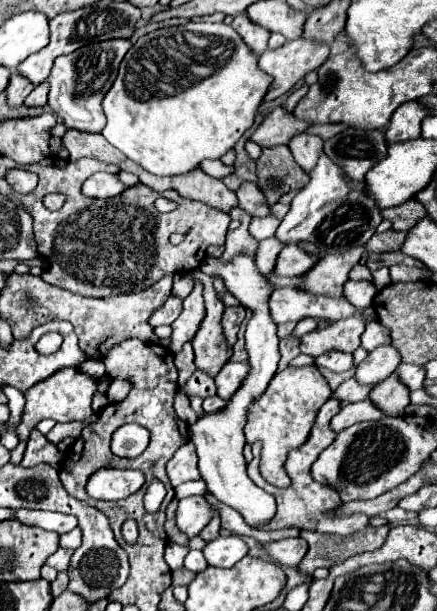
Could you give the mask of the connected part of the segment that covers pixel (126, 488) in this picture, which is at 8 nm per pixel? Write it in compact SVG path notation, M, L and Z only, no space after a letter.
M104 466L90 476L86 484L86 492L90 498L96 500L116 502L140 490L142 484L144 484L144 474L140 470L118 470L118 468Z

